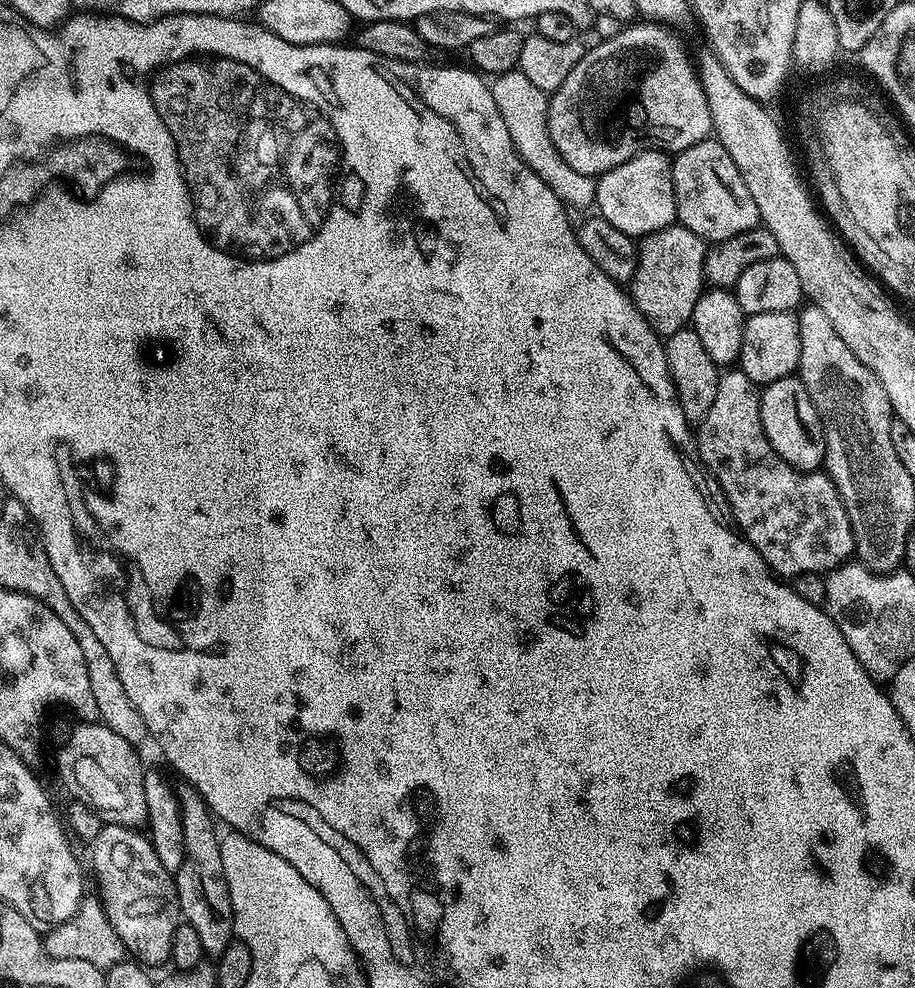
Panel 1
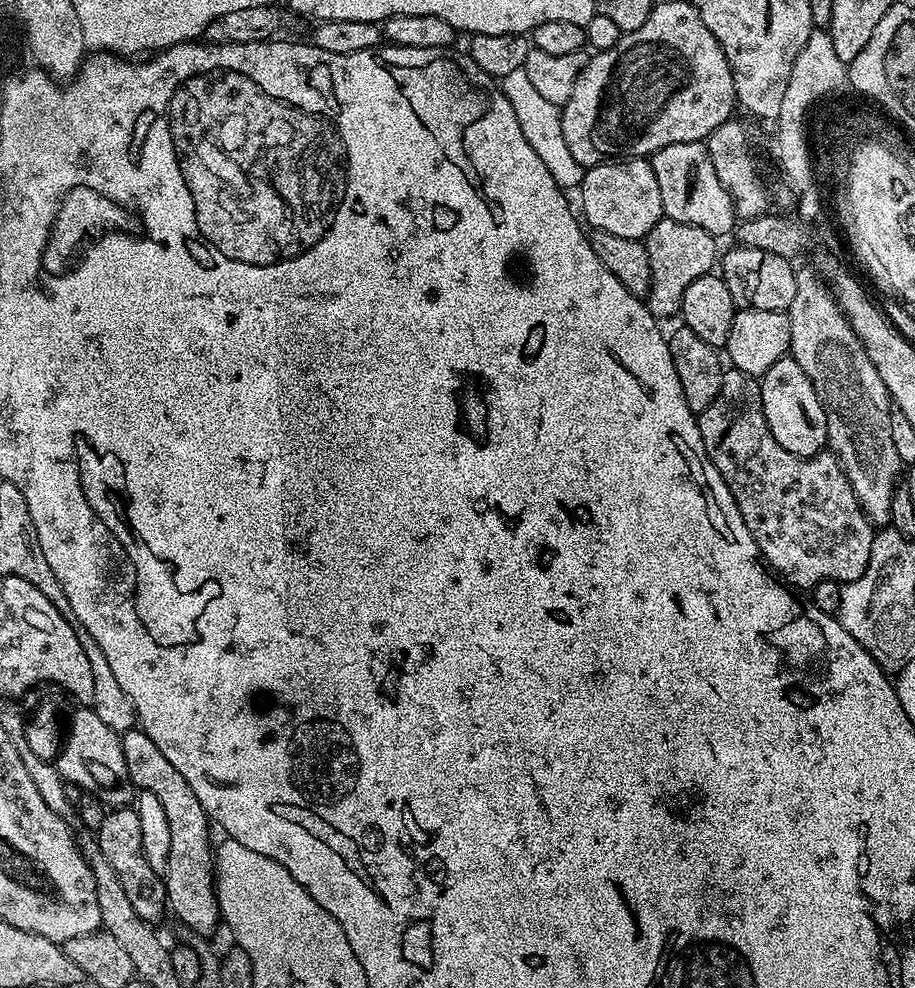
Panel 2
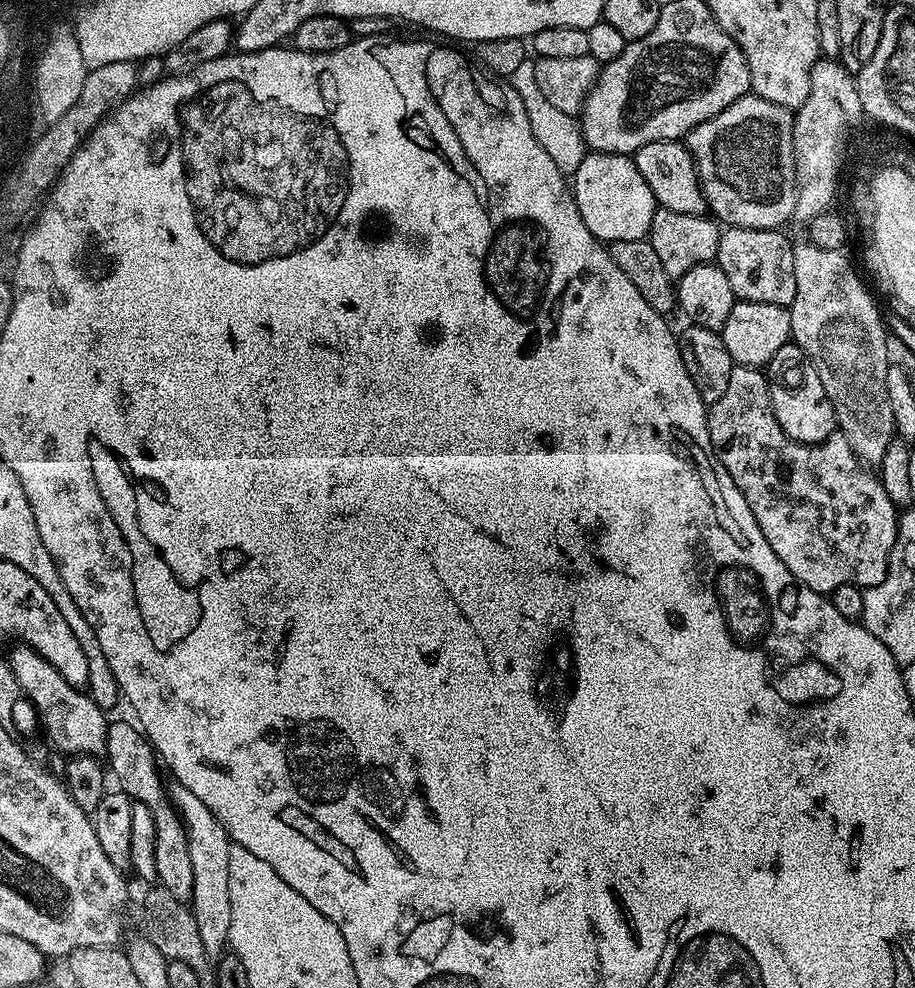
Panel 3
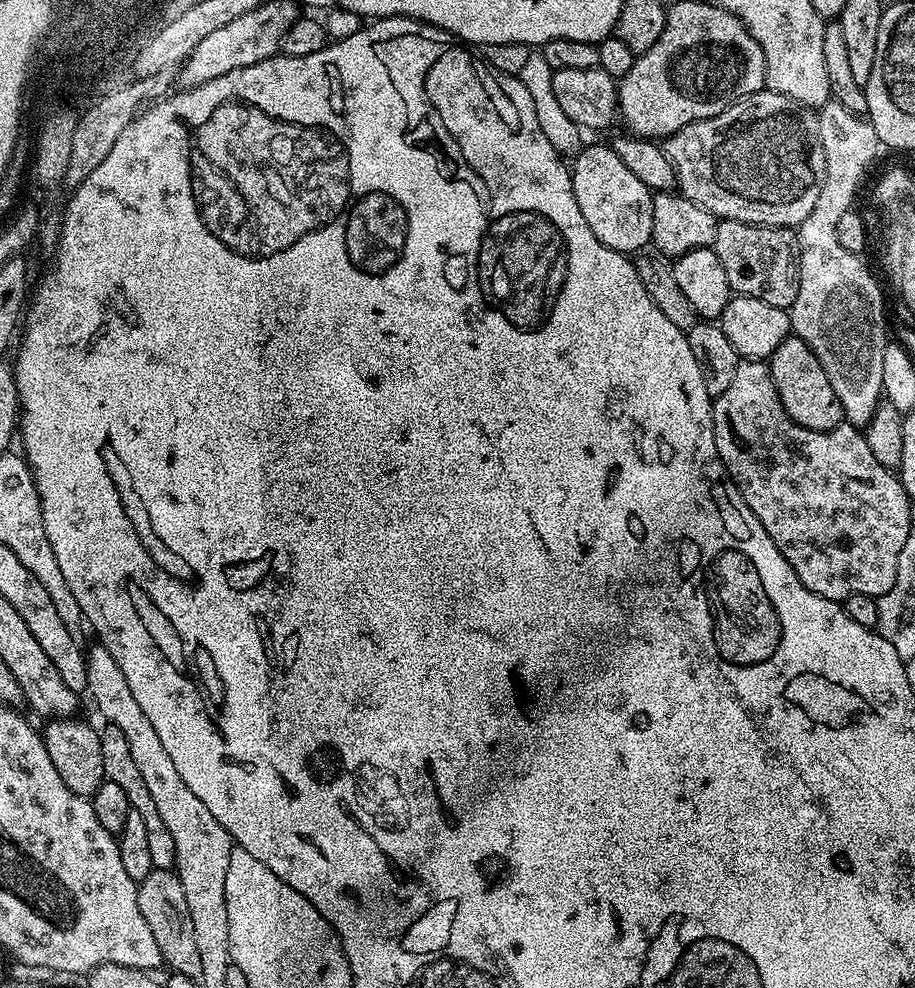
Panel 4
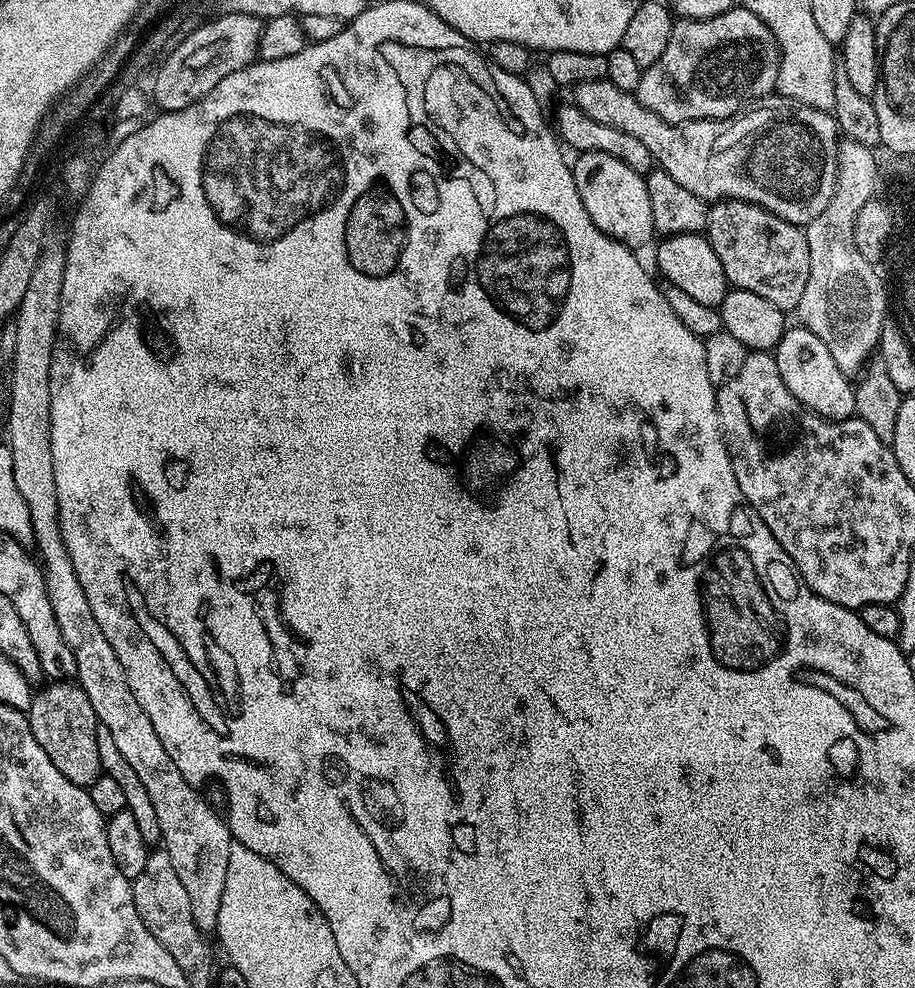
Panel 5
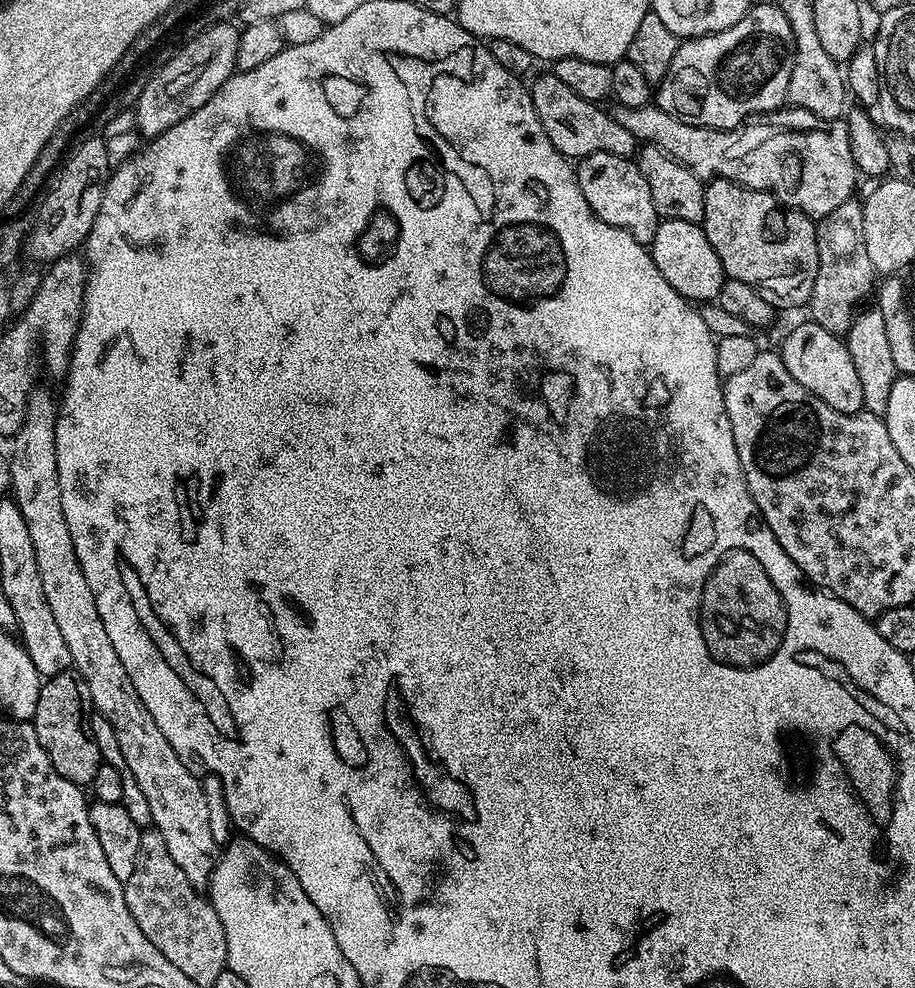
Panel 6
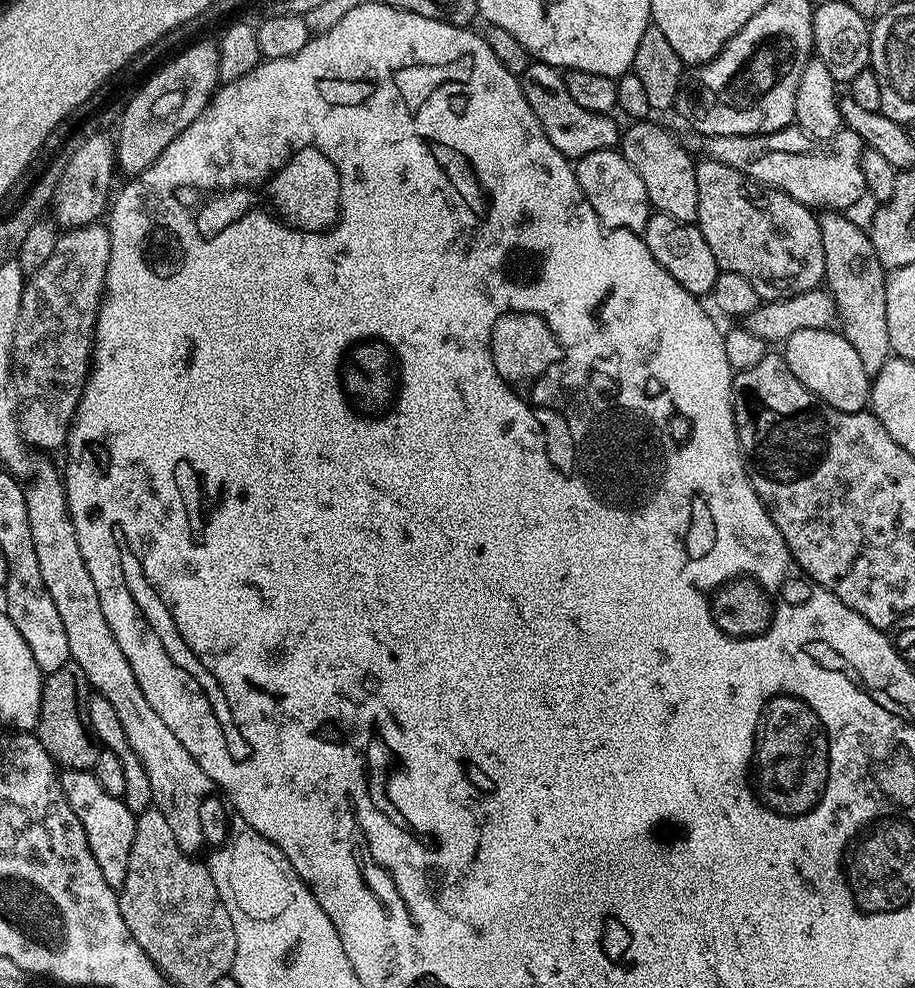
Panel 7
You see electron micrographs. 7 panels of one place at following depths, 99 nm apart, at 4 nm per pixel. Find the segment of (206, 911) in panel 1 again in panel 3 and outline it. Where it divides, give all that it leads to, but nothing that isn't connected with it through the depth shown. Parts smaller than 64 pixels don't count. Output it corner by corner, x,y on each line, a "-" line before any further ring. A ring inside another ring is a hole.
113,719
109,723
104,747
107,771
111,779
112,776
116,779
115,787
119,791
131,796
135,803
144,804
146,810
154,814
154,834
156,835
154,855
158,865
159,887
170,890
174,898
185,902
191,901
194,890
194,869
190,863
190,842
186,842
184,823
180,820
176,807
172,805
166,784
164,788
164,780
160,777
162,768
152,743
131,719
128,720

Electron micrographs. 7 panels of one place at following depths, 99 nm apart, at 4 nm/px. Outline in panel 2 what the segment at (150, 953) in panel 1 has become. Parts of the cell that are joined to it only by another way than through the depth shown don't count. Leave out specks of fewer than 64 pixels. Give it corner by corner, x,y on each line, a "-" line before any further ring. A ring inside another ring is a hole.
125,806
105,811
98,829
98,839
102,854
106,854
106,862
114,866
114,874
118,874
118,882
122,882
122,890
126,890
126,898
130,898
134,910
138,910
144,920
156,922
156,919
166,912
168,895
161,873
150,870
150,862
146,862
144,857
142,826
138,823
135,807

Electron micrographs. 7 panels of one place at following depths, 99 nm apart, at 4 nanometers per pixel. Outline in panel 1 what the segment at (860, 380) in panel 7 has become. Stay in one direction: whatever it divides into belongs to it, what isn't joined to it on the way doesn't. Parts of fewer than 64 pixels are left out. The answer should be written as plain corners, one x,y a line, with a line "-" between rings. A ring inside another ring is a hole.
799,375
778,378
778,382
763,385
760,394
760,413
766,438
770,438
770,446
774,446
774,450
786,463
800,472
814,472
823,465
826,454
824,427

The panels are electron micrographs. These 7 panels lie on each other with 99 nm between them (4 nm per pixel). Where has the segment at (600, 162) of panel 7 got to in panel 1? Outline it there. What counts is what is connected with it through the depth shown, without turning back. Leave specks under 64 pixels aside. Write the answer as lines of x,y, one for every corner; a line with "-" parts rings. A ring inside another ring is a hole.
639,152
634,158
603,172
596,180
595,211
627,236
643,238
677,223
674,182
669,157
662,152

